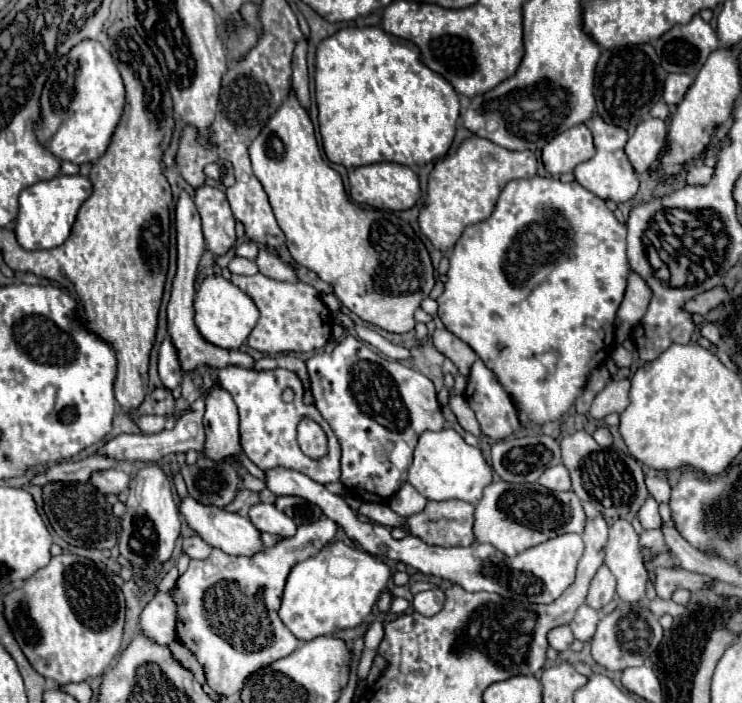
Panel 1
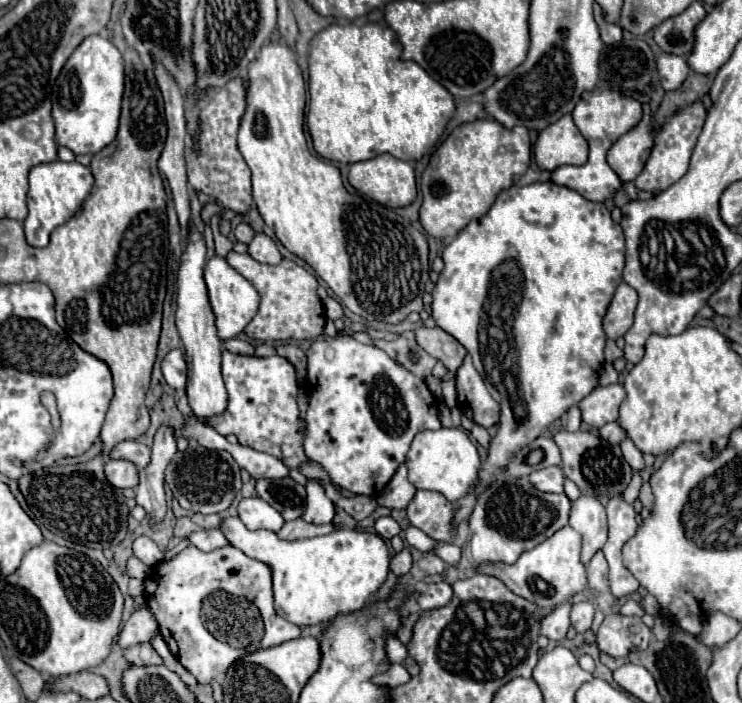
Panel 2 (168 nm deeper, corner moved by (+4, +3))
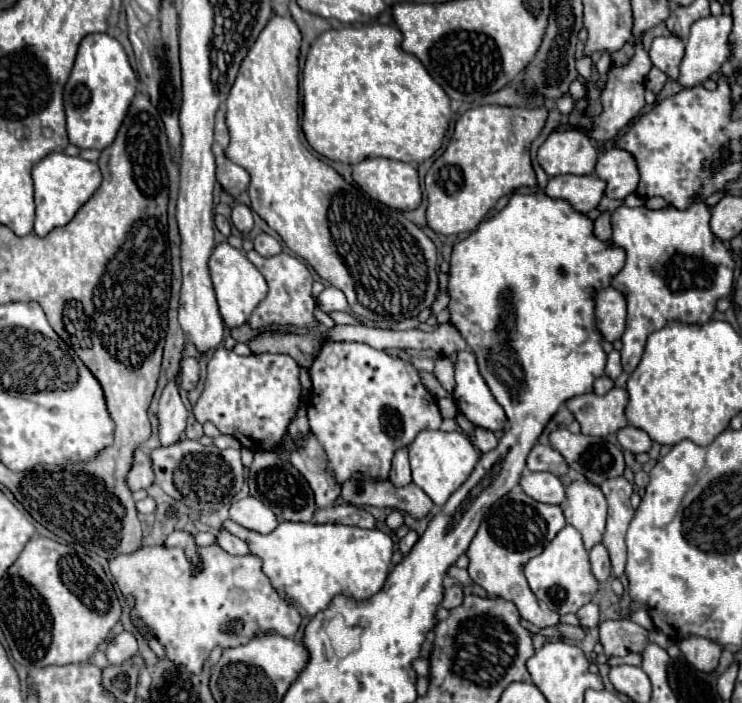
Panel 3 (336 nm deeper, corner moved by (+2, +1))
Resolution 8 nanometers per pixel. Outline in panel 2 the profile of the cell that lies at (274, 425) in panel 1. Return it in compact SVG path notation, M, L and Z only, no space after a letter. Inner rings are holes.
M223 350L221 374L227 388L227 408L221 414L211 416L207 422L219 434L235 434L241 446L249 446L257 452L267 452L283 460L291 468L299 468L307 460L301 440L305 432L299 432L305 426L299 420L297 408L297 378L295 368L287 358L281 356L241 356Z

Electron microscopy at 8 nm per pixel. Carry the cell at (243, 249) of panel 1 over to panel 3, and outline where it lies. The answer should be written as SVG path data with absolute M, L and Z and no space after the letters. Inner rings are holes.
M237 204L233 208L233 216L231 216L231 222L233 226L241 232L241 234L249 234L253 230L253 212L249 206L243 206L243 204Z

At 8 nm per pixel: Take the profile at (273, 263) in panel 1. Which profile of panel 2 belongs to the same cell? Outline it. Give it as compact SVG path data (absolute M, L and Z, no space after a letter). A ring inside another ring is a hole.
M255 234L255 238L249 244L249 254L263 264L279 264L283 258L275 242L267 234Z

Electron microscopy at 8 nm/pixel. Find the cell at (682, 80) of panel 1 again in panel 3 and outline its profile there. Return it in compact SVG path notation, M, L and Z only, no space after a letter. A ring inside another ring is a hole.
M661 36L655 38L649 50L649 58L653 66L669 76L669 80L679 78L679 64L685 54L685 44L677 36Z

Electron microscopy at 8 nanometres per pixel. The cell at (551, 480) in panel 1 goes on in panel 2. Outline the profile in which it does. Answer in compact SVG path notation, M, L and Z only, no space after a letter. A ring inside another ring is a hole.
M541 468L541 470L529 474L529 482L539 492L563 494L563 480L565 480L565 476L563 476L561 468Z

